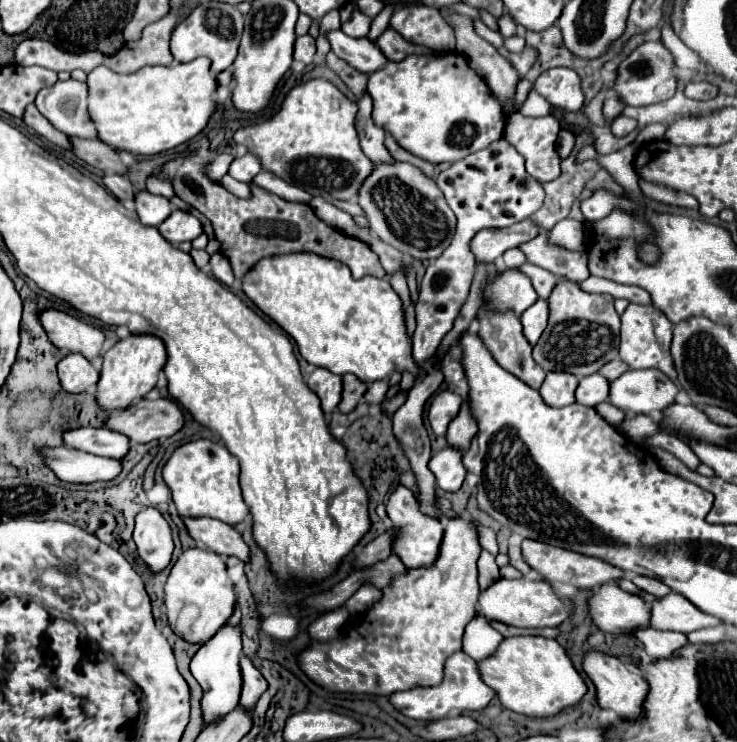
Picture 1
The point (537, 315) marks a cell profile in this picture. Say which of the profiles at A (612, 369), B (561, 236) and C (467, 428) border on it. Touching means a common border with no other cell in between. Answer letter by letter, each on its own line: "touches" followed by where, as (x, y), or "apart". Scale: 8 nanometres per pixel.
A: apart
B: apart
C: apart

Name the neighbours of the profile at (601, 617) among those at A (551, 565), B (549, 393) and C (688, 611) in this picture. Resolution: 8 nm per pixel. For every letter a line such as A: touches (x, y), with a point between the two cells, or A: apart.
A: touches (604, 584)
B: apart
C: touches (651, 616)

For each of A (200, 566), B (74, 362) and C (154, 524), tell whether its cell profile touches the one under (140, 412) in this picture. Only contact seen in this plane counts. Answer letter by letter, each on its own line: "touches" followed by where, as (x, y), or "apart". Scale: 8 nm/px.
A: apart
B: apart
C: apart

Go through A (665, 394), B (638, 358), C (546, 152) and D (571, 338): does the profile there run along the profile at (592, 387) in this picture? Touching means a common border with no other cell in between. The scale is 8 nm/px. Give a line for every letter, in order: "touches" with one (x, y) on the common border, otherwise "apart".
A: touches (608, 391)
B: apart
C: apart
D: touches (589, 375)

